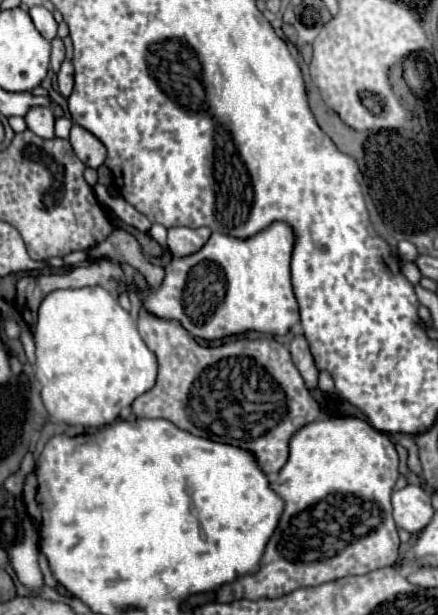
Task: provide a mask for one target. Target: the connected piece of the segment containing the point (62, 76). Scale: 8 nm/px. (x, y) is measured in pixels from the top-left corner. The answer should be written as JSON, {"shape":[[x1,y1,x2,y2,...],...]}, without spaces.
{"shape":[[63,60,61,70,57,74,57,84,59,84,59,94,67,98,73,90,73,66,69,60]]}

